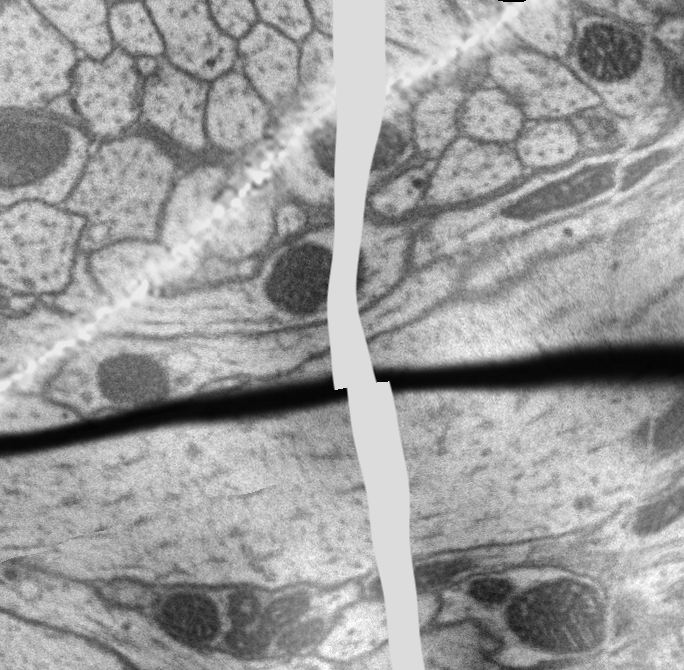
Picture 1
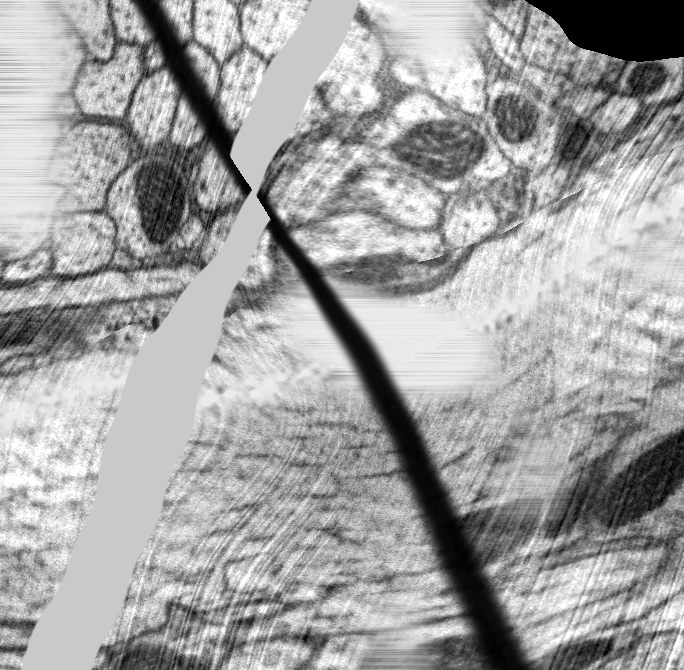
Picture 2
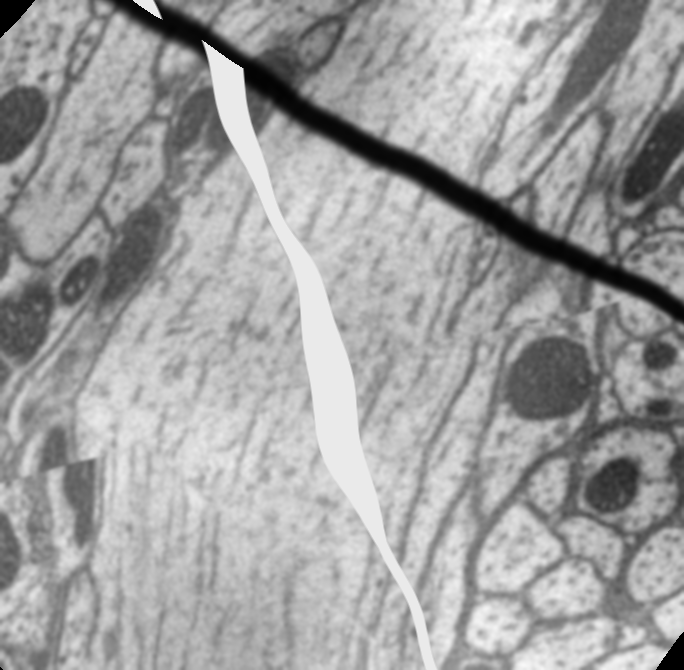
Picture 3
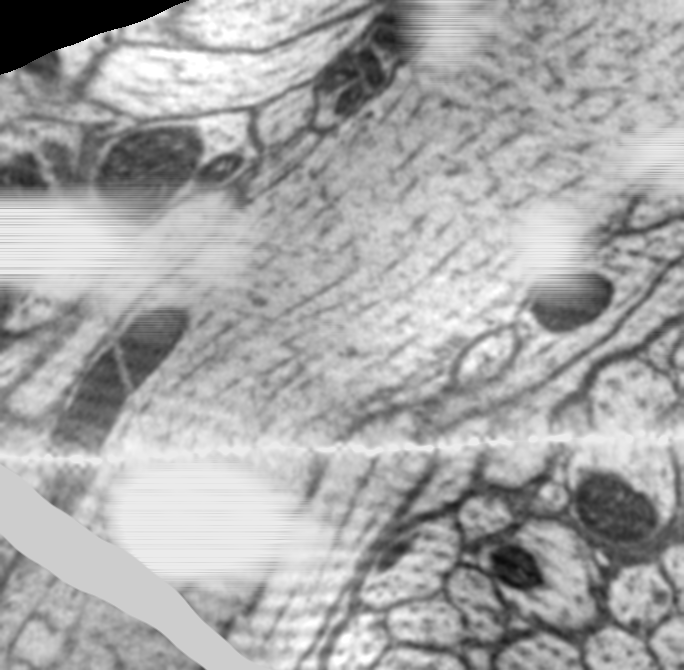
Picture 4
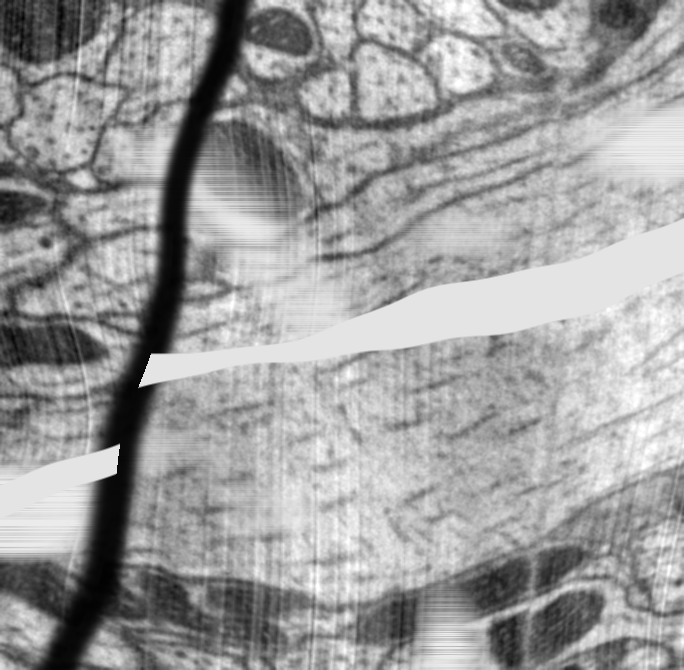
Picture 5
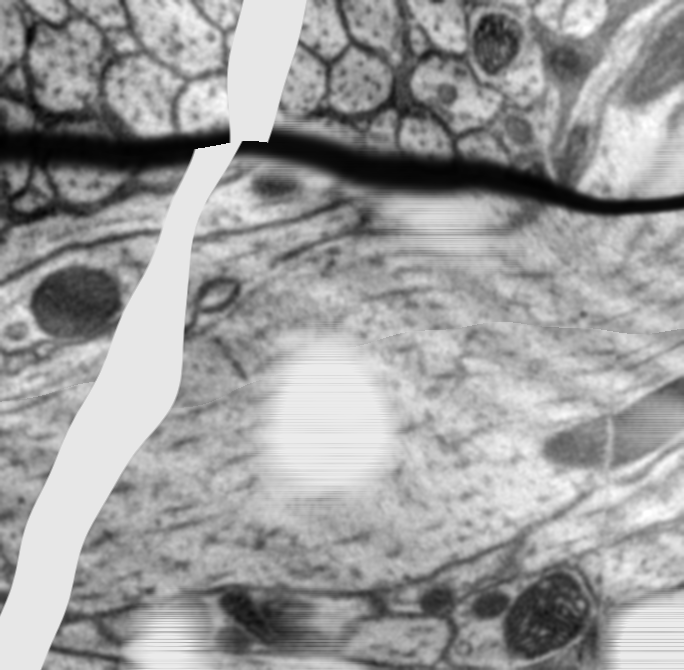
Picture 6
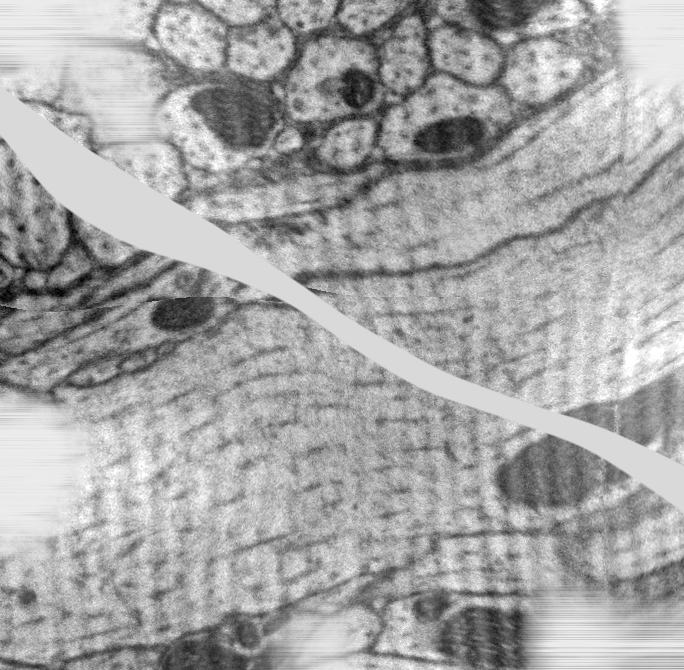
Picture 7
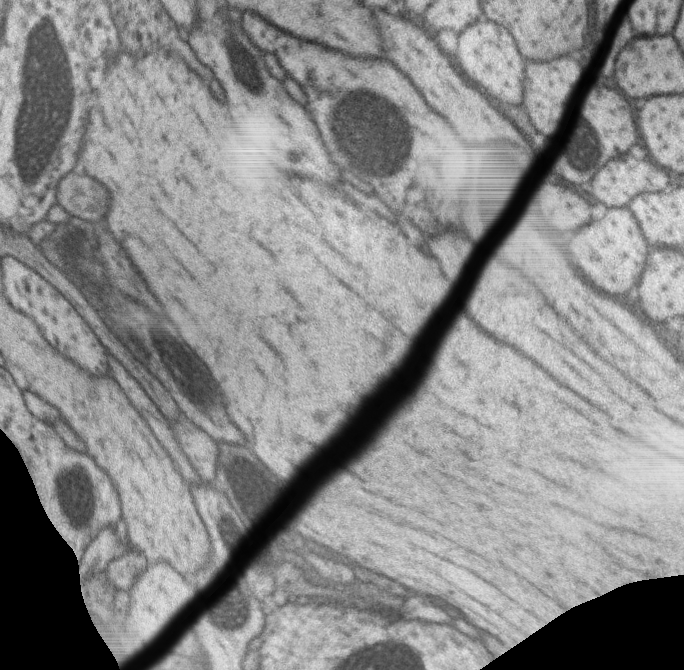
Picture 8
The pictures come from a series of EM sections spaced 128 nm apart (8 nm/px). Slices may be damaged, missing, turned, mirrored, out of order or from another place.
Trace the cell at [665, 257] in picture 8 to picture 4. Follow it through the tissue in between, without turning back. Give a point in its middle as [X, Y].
[357, 646]

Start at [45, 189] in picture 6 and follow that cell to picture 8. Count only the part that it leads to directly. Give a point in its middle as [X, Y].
[457, 11]

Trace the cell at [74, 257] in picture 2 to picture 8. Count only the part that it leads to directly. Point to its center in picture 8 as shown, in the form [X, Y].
[489, 54]

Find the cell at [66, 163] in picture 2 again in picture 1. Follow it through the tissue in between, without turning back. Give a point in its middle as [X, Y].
[120, 194]

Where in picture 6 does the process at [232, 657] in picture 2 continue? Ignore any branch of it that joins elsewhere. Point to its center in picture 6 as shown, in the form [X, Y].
[400, 641]

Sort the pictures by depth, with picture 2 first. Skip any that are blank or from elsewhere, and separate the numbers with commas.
2, 7, 4, 6, 1, 3, 5, 8

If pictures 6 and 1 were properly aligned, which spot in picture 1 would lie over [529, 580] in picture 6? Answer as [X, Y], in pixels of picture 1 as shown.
[524, 580]

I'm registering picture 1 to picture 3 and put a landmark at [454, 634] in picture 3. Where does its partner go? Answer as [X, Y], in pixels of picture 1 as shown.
[572, 163]

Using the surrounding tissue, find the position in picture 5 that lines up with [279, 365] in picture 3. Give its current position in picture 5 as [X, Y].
[365, 401]

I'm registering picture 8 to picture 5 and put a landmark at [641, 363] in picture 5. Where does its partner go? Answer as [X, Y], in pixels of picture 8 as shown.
[487, 523]

